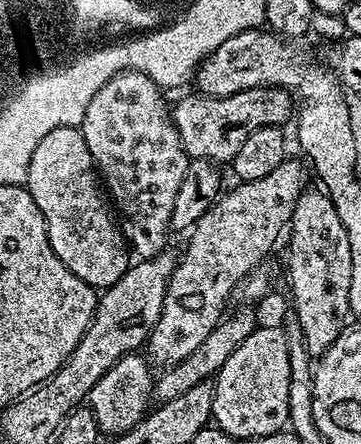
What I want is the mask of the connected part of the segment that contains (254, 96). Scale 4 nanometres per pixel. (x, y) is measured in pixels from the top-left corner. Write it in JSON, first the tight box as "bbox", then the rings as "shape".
{"bbox":[172,86,296,164],"shape":[[[257,86],[236,92],[232,96],[223,98],[208,98],[205,94],[191,92],[187,98],[182,98],[178,103],[173,103],[172,117],[174,127],[180,136],[180,144],[184,148],[187,159],[203,158],[215,164],[233,163],[236,152],[240,152],[240,144],[256,132],[256,128],[265,126],[285,127],[286,121],[293,119],[296,114],[296,99],[289,90],[281,90],[279,86]]]}

